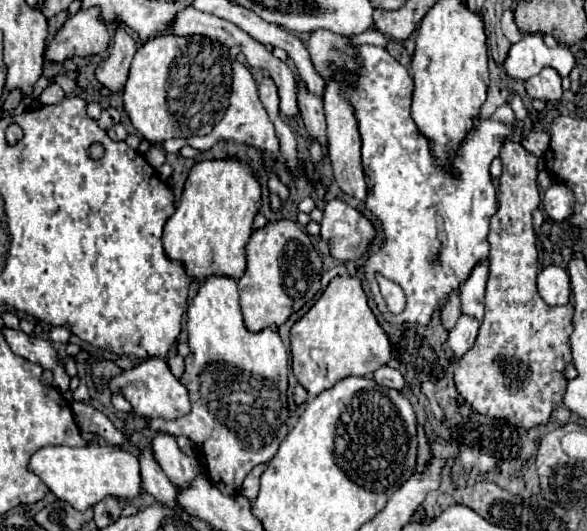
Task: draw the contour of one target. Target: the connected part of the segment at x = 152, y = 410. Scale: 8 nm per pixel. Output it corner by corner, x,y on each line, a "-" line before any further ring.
148,358
128,370
122,370
120,374
116,374
116,378
112,378
108,388
112,390
112,394
122,394
132,404
134,412
146,418
162,416
170,420
170,418
178,418
190,412
186,388
178,382
178,378
172,376
166,360
162,358

